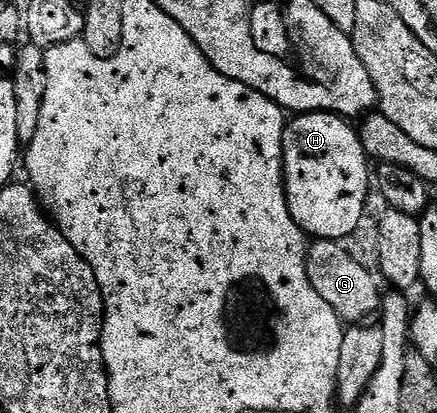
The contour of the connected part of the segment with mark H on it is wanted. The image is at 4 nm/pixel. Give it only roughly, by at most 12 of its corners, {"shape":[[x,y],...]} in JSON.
{"shape":[[300,113],[283,186],[308,238],[358,231],[373,173],[356,126]]}

